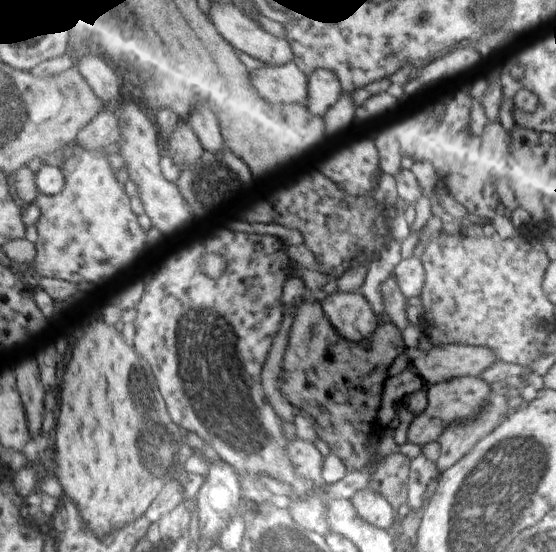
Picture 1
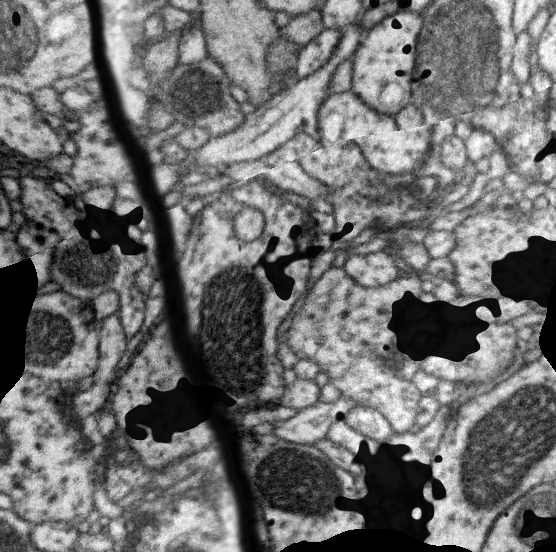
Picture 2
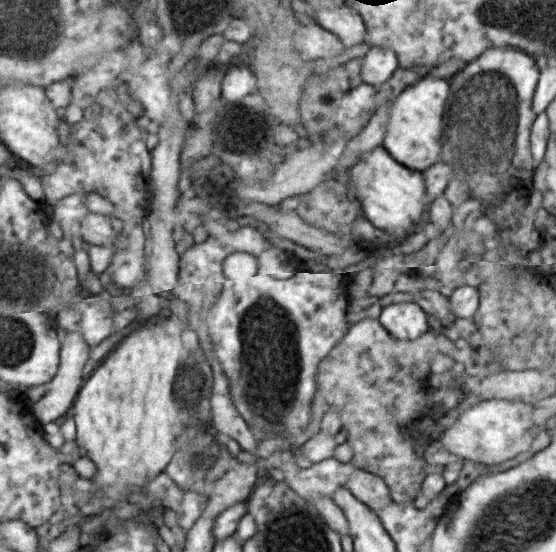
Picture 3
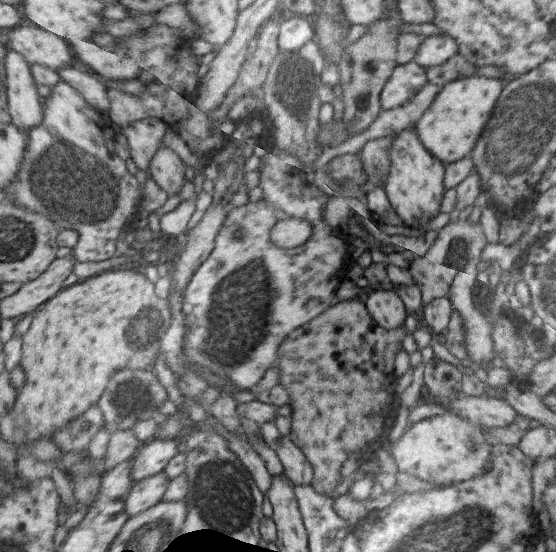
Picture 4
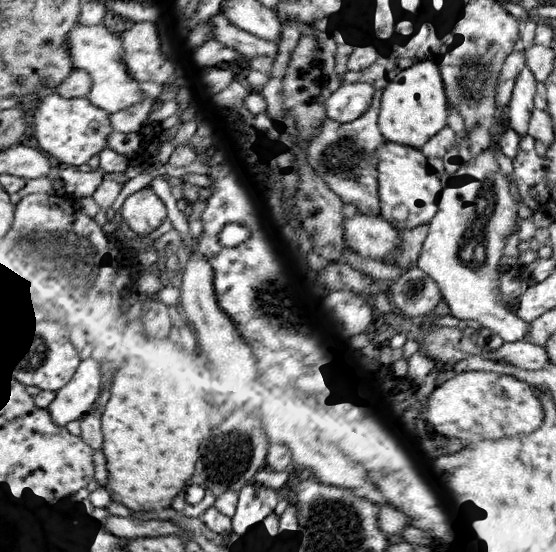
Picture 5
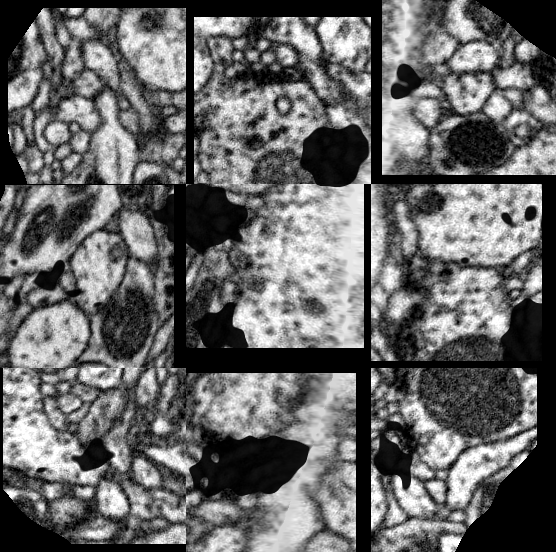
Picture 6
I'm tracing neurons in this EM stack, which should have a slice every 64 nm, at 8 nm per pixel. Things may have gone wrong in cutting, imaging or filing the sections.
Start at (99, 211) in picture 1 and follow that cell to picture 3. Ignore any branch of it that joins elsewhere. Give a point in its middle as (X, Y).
(109, 157)

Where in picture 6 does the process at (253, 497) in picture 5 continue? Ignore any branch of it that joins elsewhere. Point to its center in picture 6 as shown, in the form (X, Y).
(466, 93)

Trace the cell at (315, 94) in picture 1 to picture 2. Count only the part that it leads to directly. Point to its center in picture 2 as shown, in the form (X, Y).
(341, 9)

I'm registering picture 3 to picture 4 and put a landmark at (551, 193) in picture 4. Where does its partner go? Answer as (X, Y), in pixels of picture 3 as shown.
(543, 167)

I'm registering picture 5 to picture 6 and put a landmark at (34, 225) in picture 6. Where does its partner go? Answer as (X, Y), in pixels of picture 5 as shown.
(495, 191)

